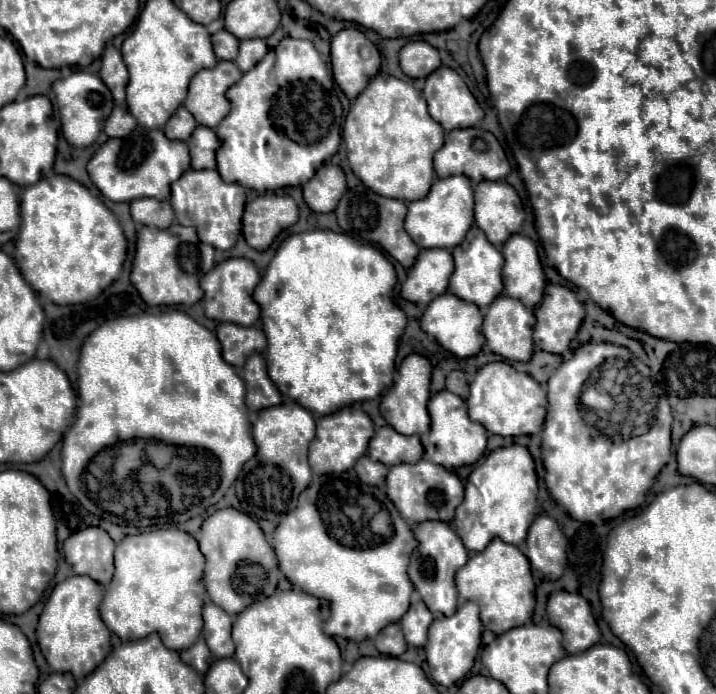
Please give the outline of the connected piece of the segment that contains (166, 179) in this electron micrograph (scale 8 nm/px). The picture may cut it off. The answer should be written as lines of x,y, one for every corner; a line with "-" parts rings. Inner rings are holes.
135,128
127,138
107,140
87,164
91,182
113,202
131,202
137,198
169,200
171,184
191,168
189,148
181,140
169,140
163,130
149,132

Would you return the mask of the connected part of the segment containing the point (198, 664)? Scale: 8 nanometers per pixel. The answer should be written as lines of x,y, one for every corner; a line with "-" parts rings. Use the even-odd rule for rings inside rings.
199,638
191,648
183,650
181,660
185,664
189,664
191,668
195,668
199,674
205,674
209,670
209,666
211,666
211,652
209,652
205,640

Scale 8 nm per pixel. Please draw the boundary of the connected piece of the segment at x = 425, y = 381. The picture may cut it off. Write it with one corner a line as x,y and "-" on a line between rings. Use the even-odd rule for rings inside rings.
409,354
399,366
399,376
397,376
393,388
387,390
381,400
381,414
389,426
393,426
397,432
401,432
405,436
409,436
409,434
423,436
429,432
429,414
427,414
427,400
431,396
429,382
431,382
429,360
419,354

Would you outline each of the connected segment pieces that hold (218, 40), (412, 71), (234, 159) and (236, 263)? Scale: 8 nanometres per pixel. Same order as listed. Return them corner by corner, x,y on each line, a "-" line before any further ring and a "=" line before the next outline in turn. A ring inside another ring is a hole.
219,30
217,34
211,36
213,40
213,48
219,60
235,60
237,52
239,52
239,40
227,32
227,30
=
423,40
405,44
399,52
399,62
401,70
411,78
427,78
433,70
441,66
439,52
=
295,38
281,40
277,48
271,48
255,68
245,72
243,78
233,88
229,88
227,98
233,106
231,114
215,128
217,136
223,142
223,146
217,150
217,170
221,172
221,178
225,182
237,182
245,188
259,192
286,186
301,186
311,180
313,172
317,172
317,168
329,156
337,152
341,144
341,132
329,132
329,136
321,142
301,146
271,124
271,98
281,86
291,80
315,80
327,90
333,88
333,78
327,70
327,64
321,60
313,42
=
229,258
221,264
217,264
211,272
207,272
201,278
201,290
205,292
203,296
203,306
205,306
205,316
217,322
233,322
233,324
241,324
241,326
253,326
259,318
259,308
257,304
253,304
253,288
259,284
259,272
255,268
255,264
247,258

